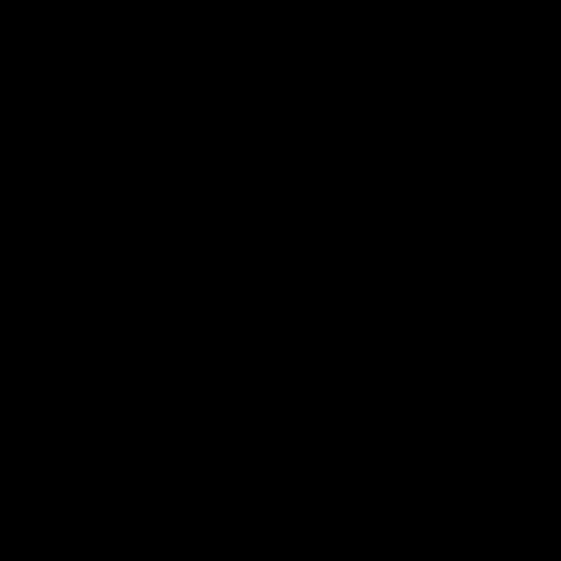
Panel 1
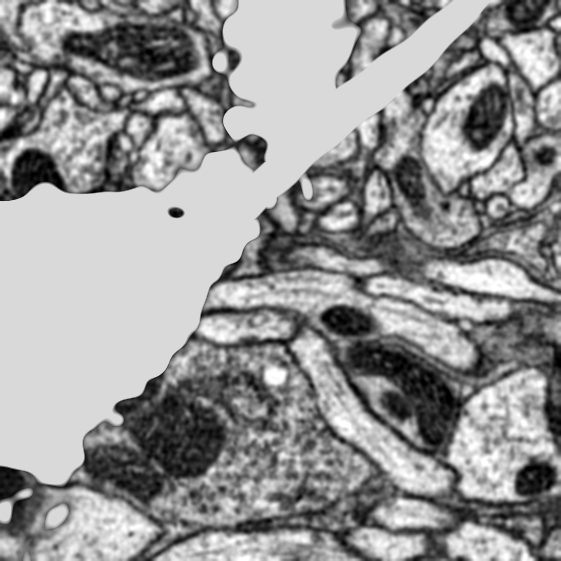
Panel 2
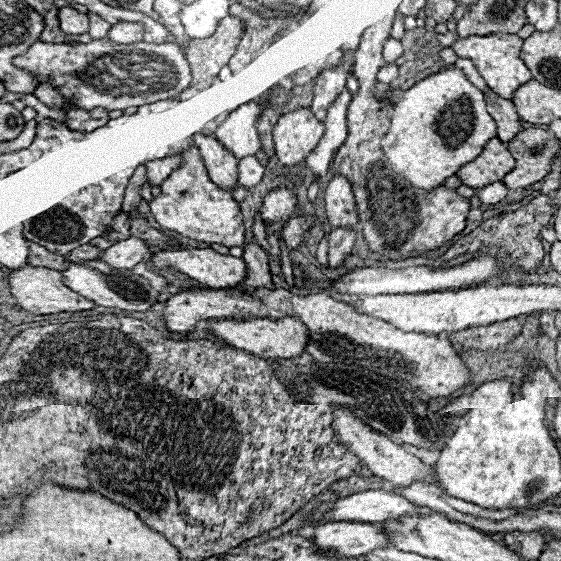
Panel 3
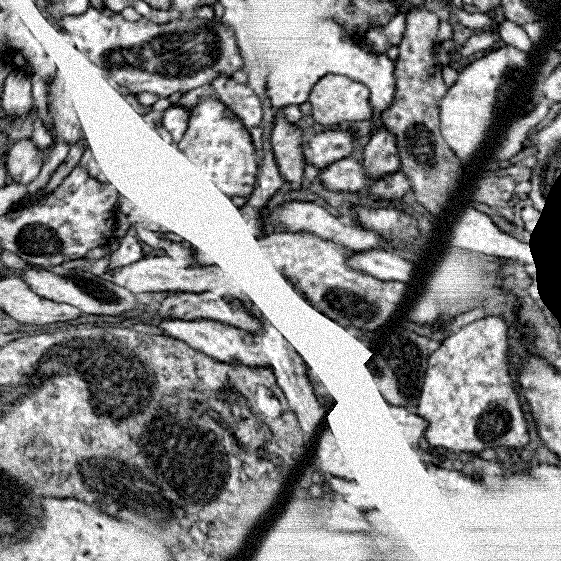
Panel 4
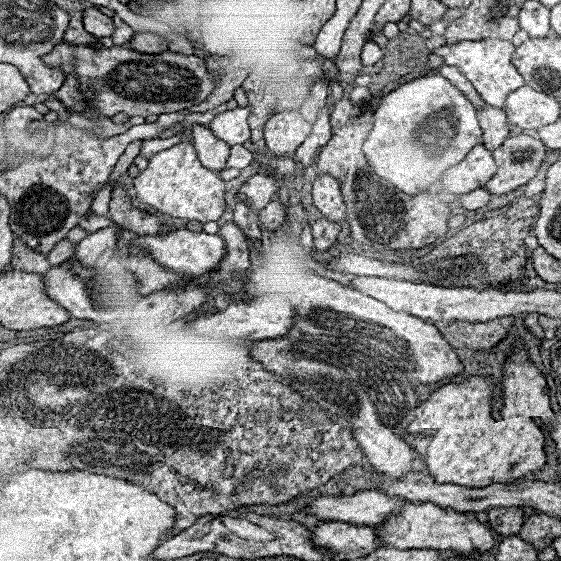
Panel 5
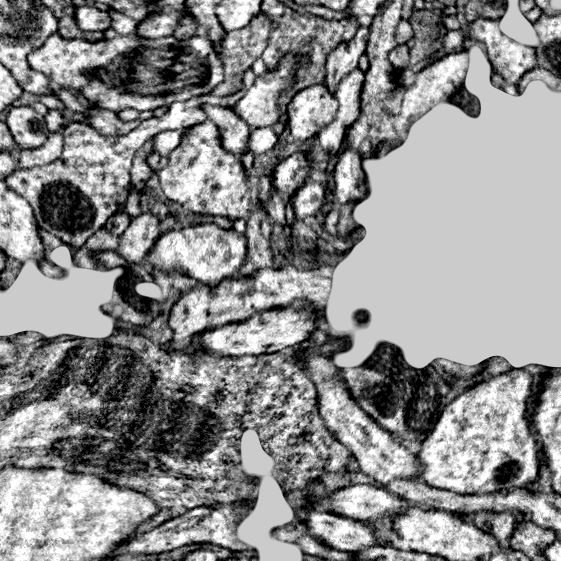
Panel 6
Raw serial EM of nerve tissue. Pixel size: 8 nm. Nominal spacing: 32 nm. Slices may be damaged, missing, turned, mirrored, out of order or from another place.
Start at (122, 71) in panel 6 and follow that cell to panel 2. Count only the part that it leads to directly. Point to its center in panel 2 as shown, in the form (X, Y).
(141, 51)

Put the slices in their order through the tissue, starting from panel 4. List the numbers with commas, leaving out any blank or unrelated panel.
4, 2, 6, 3, 5

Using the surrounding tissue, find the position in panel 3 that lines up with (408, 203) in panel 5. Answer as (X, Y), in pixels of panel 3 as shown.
(423, 200)

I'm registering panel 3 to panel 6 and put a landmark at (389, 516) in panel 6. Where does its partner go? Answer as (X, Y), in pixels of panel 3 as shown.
(410, 520)

